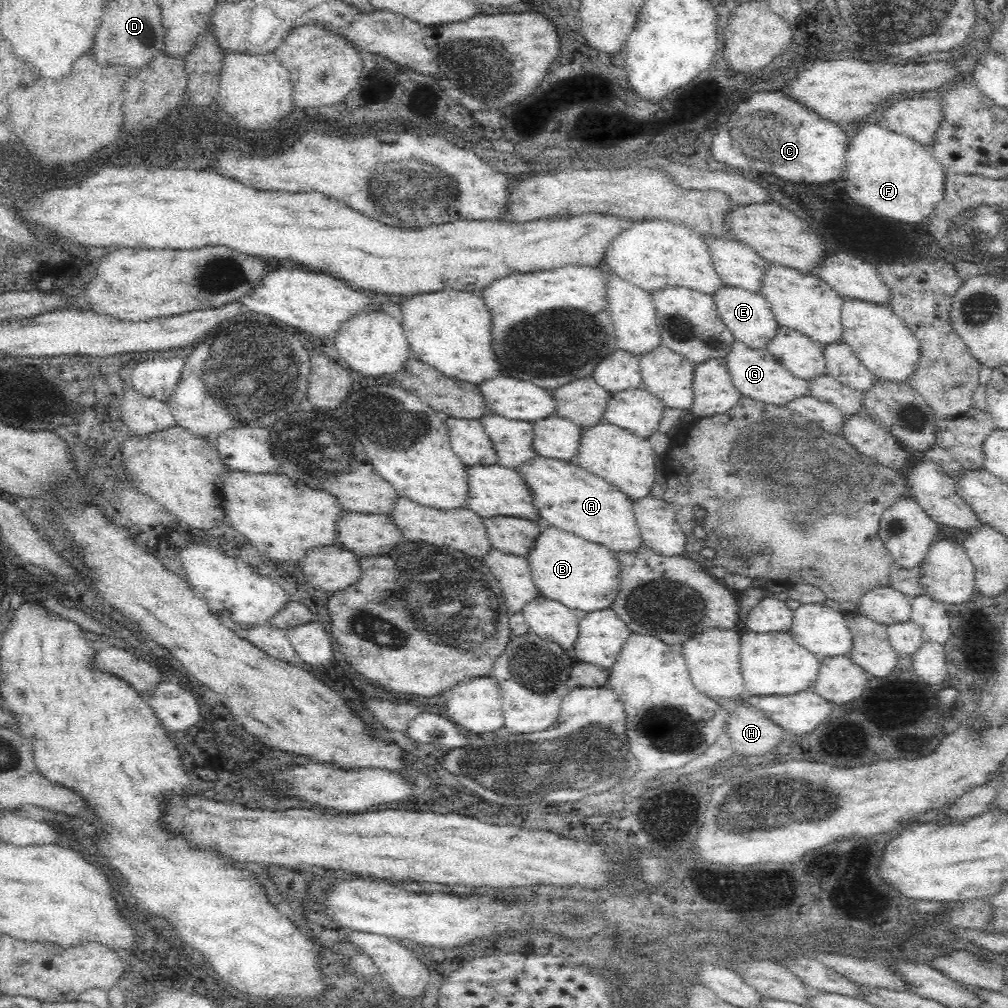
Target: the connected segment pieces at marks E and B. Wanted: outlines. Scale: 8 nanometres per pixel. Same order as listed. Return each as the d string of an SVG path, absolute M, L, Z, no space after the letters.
M722 285L716 288L714 294L710 294L716 305L716 311L720 319L730 330L736 341L746 344L750 348L766 348L768 342L777 334L780 326L776 323L766 299L759 293L750 292L745 288Z
M543 526L528 552L527 563L540 595L561 602L580 615L611 606L620 590L620 563L602 544L584 540L565 530Z

